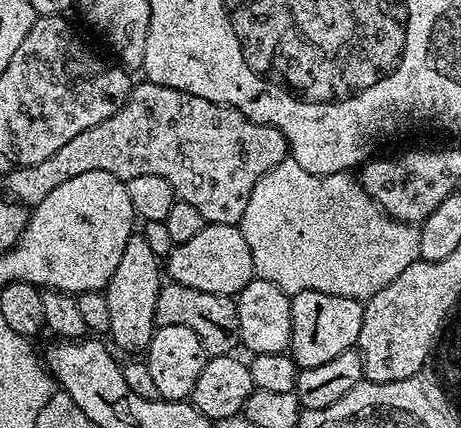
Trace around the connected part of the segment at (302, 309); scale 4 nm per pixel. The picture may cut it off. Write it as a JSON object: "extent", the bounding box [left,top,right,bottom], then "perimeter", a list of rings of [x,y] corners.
{"extent":[290,289,364,369],"perimeter":[[[307,289],[291,294],[290,319],[292,320],[292,344],[290,355],[300,369],[322,367],[342,355],[342,351],[353,348],[360,340],[364,305],[353,297],[330,295],[322,291]]]}

